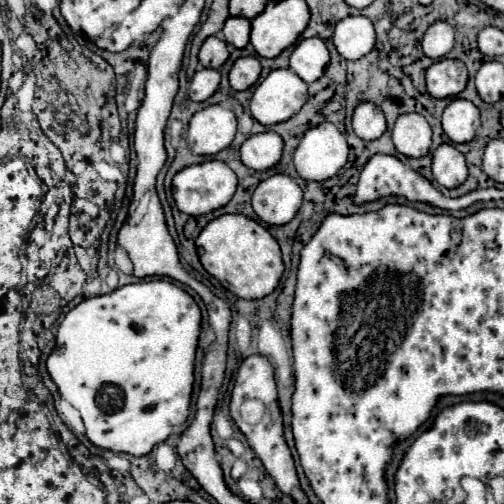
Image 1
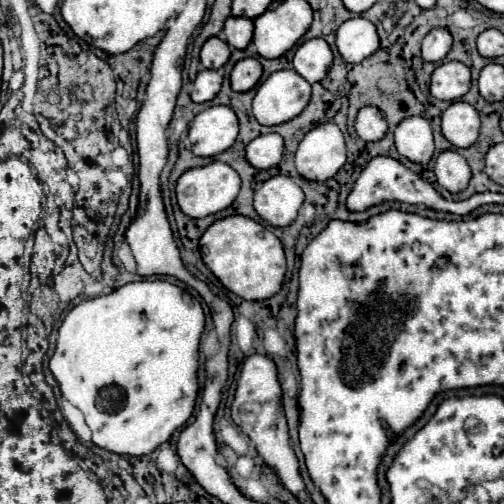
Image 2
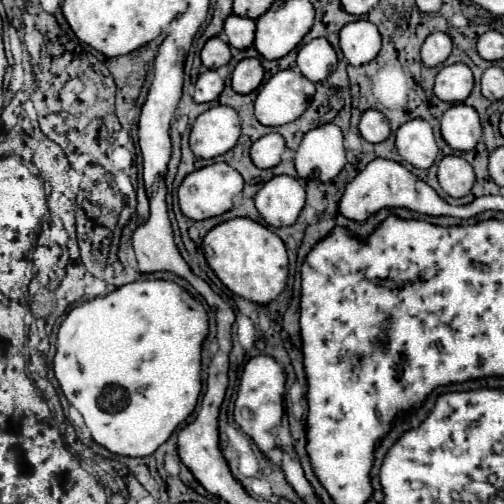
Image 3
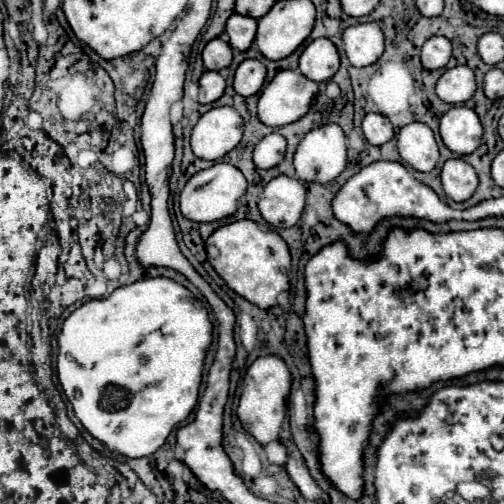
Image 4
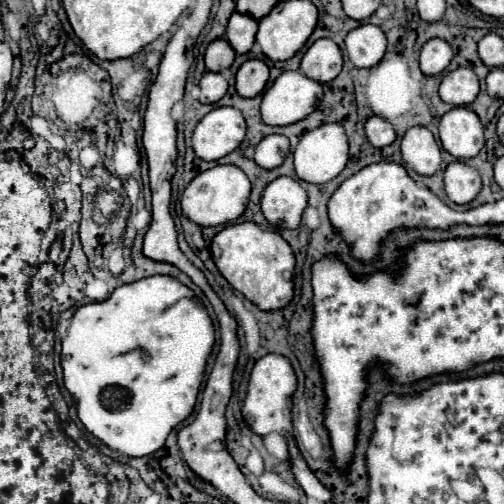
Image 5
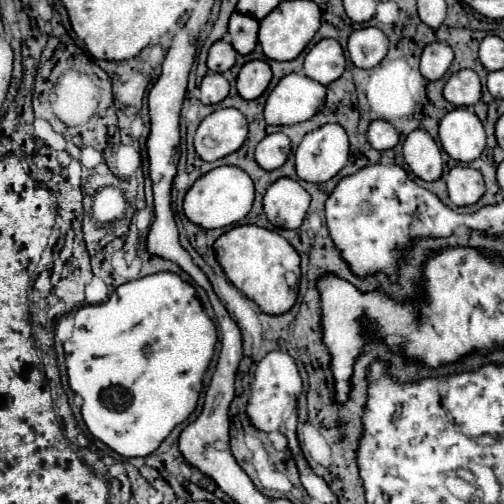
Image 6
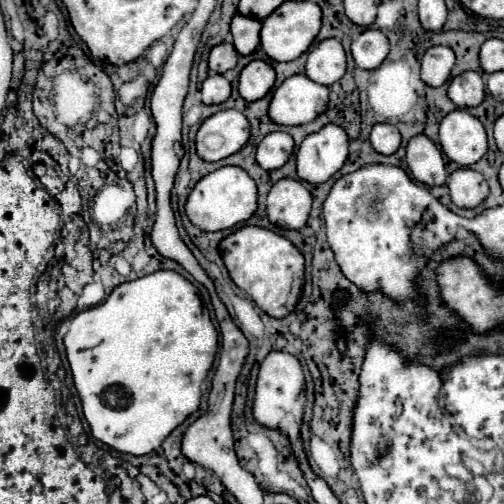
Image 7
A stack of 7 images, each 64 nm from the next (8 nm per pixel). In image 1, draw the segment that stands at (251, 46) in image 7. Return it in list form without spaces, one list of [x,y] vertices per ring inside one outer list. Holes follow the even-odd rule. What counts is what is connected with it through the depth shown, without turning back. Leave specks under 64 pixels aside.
[[[228,18],[224,28],[224,38],[228,44],[236,46],[236,48],[244,48],[250,40],[250,20],[248,18]]]

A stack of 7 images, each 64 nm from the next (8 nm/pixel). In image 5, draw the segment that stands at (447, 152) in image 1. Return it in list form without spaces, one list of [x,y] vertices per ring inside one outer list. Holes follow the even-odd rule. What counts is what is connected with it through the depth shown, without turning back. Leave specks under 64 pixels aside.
[[[456,160],[450,162],[444,170],[444,188],[452,202],[468,204],[482,188],[482,180],[476,168]]]

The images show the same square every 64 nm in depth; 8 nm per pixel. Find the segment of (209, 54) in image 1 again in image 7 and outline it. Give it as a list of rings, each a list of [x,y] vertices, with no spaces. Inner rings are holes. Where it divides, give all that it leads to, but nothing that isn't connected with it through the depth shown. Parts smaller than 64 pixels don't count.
[[[218,44],[212,48],[210,52],[210,60],[208,60],[208,66],[212,72],[216,74],[224,74],[226,70],[232,70],[236,66],[236,60],[238,60],[238,52],[232,44]]]

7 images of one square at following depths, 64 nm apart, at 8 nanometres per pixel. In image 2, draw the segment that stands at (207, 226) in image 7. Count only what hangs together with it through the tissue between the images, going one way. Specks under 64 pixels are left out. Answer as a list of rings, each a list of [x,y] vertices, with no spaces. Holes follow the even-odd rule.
[[[212,162],[200,168],[186,170],[176,182],[176,198],[180,210],[190,218],[202,218],[228,208],[240,190],[240,176],[224,162]]]

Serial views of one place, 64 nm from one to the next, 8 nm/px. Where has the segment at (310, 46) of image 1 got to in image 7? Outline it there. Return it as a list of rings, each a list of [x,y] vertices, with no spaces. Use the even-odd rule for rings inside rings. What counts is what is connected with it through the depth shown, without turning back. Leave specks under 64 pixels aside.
[[[336,38],[322,40],[308,52],[304,74],[324,86],[334,84],[346,72],[346,54]]]

